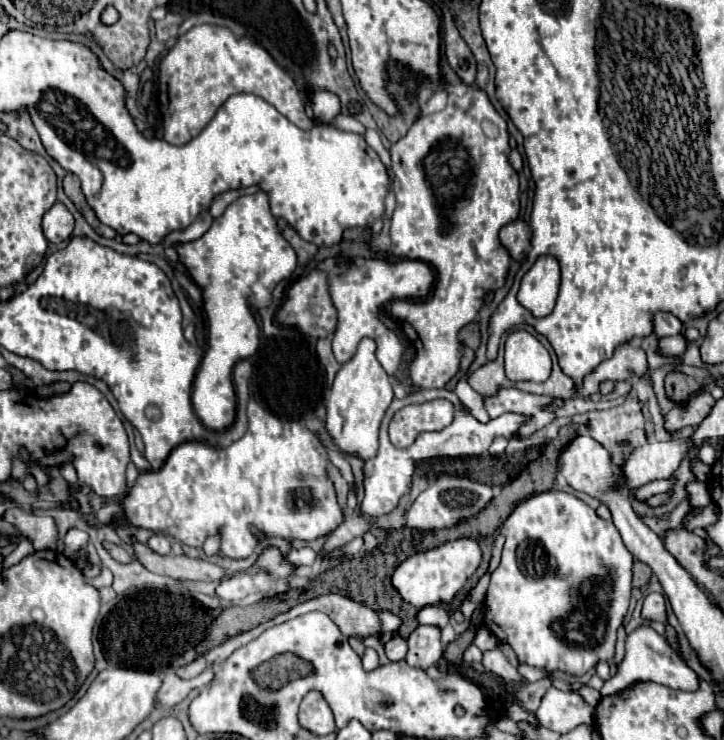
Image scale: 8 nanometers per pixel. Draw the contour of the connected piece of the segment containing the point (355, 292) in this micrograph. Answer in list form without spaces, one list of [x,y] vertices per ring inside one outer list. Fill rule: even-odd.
[[[325,259],[317,267],[329,273],[331,297],[339,313],[339,323],[333,337],[333,353],[337,361],[349,361],[359,341],[363,337],[373,337],[377,341],[377,359],[381,361],[385,371],[393,375],[401,361],[401,343],[397,335],[381,323],[379,311],[385,303],[393,301],[393,297],[425,297],[425,293],[429,293],[429,285],[433,285],[433,271],[429,269],[429,265],[425,265],[423,261],[357,259],[355,263],[347,263],[345,259]]]

